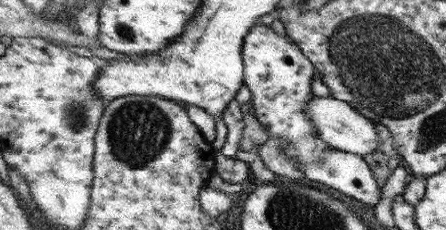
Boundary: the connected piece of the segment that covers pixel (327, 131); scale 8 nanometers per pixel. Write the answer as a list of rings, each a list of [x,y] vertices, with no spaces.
[[[316,97],[306,104],[310,120],[317,125],[318,136],[331,146],[343,152],[366,156],[375,152],[379,146],[378,132],[374,121],[357,112],[348,102],[333,97]]]

